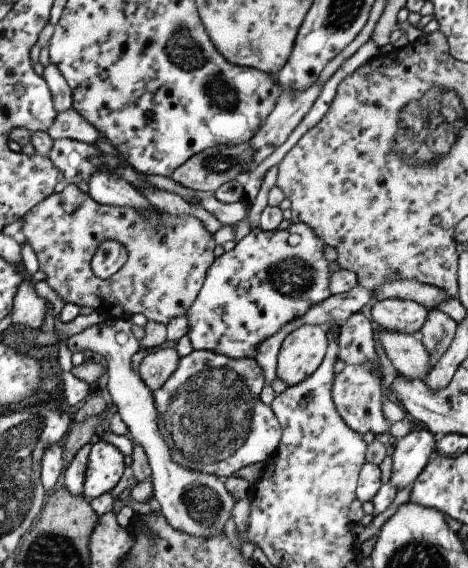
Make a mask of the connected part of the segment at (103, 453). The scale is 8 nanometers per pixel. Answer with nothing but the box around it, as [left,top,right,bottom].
[83,438,124,500]

